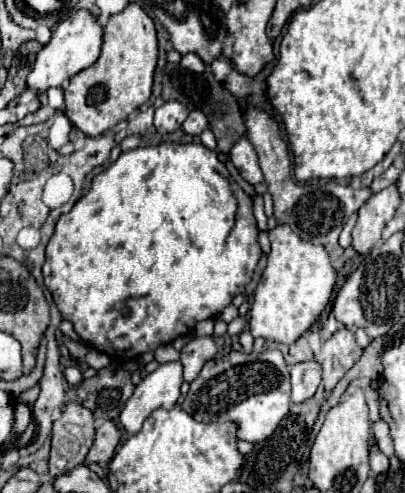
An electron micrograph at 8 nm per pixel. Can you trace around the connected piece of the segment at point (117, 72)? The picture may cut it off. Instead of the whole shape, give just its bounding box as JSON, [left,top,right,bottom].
[64,4,158,136]

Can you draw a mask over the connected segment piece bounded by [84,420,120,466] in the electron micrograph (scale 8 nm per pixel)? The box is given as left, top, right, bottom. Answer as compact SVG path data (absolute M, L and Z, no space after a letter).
M108 420L100 428L96 428L92 450L86 454L84 466L90 466L90 462L108 462L114 456L114 450L120 442L120 428Z

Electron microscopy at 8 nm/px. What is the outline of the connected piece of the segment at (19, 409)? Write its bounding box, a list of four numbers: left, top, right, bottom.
[12,404,32,436]

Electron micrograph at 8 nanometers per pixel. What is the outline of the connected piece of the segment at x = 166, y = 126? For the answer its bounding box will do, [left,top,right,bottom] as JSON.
[154,100,188,134]

